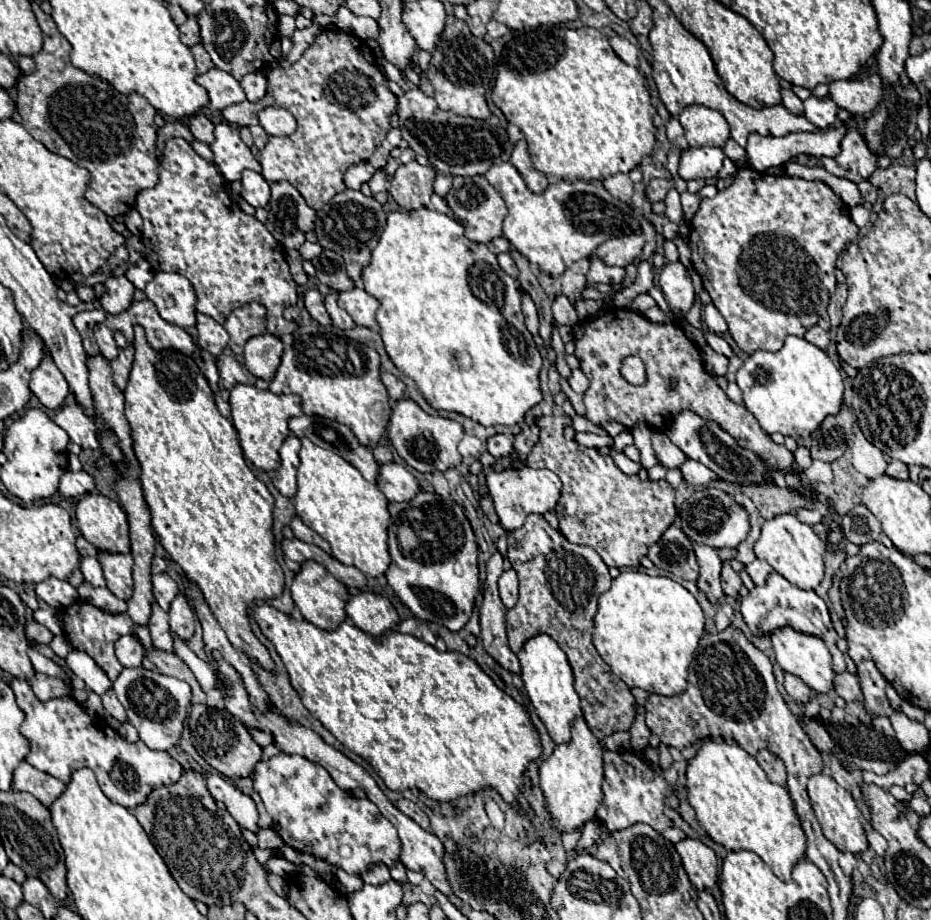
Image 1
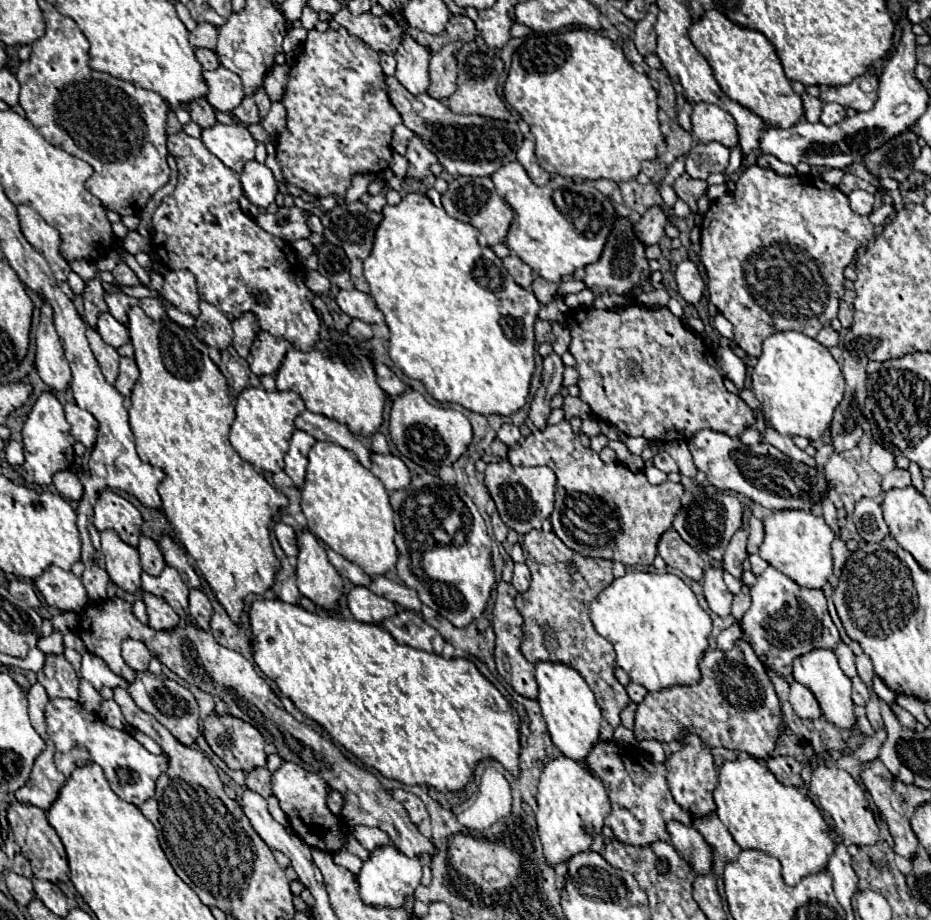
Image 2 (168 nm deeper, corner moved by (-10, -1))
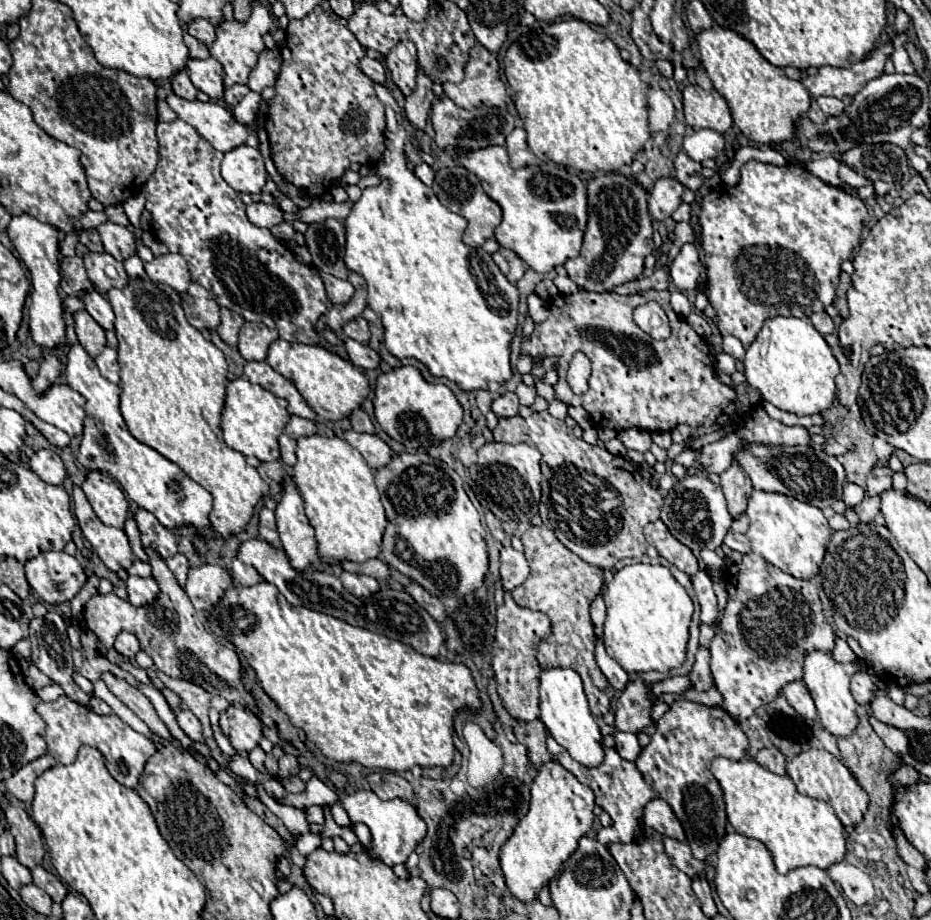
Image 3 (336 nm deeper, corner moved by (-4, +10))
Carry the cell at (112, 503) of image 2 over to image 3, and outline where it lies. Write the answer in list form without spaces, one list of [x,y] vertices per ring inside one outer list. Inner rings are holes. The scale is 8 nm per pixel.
[[[90,471],[82,489],[102,523],[124,529],[124,521],[130,515],[130,505],[118,483],[104,473]]]

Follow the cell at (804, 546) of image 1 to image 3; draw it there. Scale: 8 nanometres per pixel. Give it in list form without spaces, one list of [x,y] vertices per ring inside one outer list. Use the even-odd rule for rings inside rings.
[[[752,491],[746,515],[750,519],[750,529],[746,537],[756,555],[764,557],[766,561],[796,579],[812,579],[820,571],[826,545],[832,537],[832,529],[818,507],[778,493]]]

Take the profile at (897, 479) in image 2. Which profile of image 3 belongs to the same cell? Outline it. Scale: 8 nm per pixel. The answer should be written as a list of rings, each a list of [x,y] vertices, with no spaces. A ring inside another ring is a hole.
[[[874,467],[868,475],[868,487],[866,493],[868,495],[880,495],[882,491],[892,487],[892,469],[890,467]]]

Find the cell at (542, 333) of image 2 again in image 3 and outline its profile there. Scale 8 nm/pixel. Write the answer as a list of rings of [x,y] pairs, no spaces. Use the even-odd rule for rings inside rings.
[[[580,289],[574,295],[558,295],[550,305],[548,321],[536,323],[534,333],[522,343],[522,353],[532,355],[534,359],[538,355],[556,355],[560,359],[560,365],[556,369],[560,381],[554,387],[556,399],[564,401],[566,405],[584,407],[590,413],[592,423],[600,429],[614,429],[614,431],[642,429],[642,431],[652,433],[652,431],[672,431],[678,425],[710,427],[728,407],[730,399],[736,399],[736,391],[714,377],[716,373],[714,373],[714,365],[712,365],[710,349],[706,341],[680,315],[674,313],[668,299],[670,299],[668,291],[654,291],[654,289],[638,293],[638,295],[628,295],[628,297],[618,295],[618,293],[590,293],[584,289]],[[648,301],[656,301],[670,319],[672,335],[664,341],[652,339],[632,319],[634,309]],[[576,351],[582,351],[592,361],[592,375],[588,379],[588,391],[582,395],[572,393],[570,385],[566,383],[566,371]]]

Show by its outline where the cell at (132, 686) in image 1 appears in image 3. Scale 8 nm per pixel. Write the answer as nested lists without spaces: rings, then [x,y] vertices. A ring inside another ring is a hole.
[[[180,707],[180,709],[176,711],[176,721],[178,721],[180,729],[182,729],[188,737],[192,737],[194,741],[204,741],[200,721],[194,717],[194,713],[190,713],[190,709]]]

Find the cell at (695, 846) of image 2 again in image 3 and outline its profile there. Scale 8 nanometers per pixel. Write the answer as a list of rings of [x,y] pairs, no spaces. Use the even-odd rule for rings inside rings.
[[[652,799],[646,809],[644,809],[644,825],[654,829],[660,835],[684,841],[684,829],[680,825],[680,821],[674,817],[674,811],[670,809],[670,805],[666,805],[666,801],[662,799]]]

